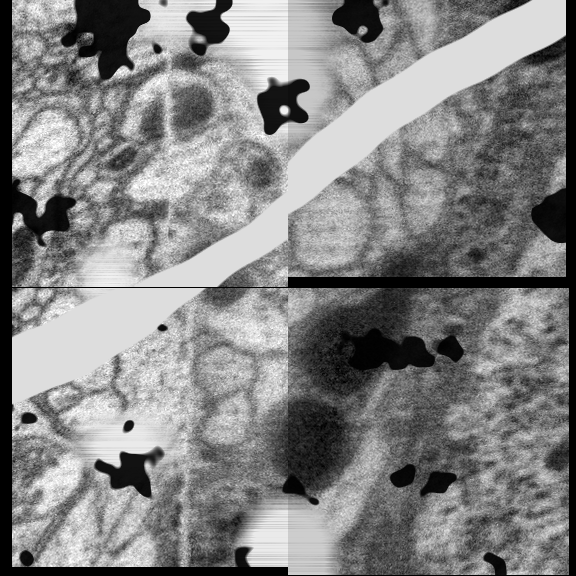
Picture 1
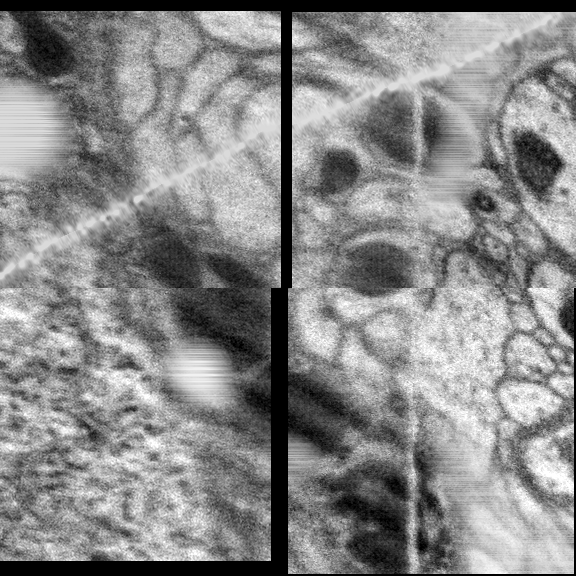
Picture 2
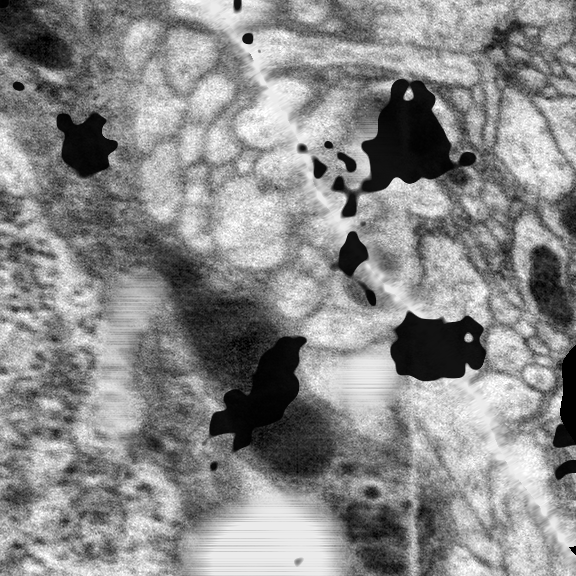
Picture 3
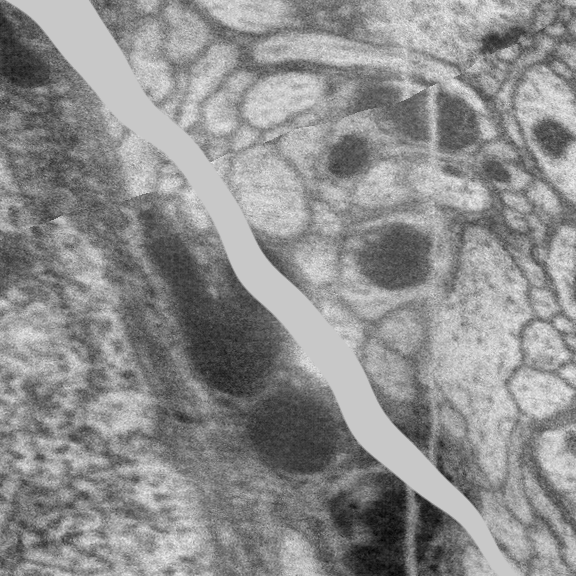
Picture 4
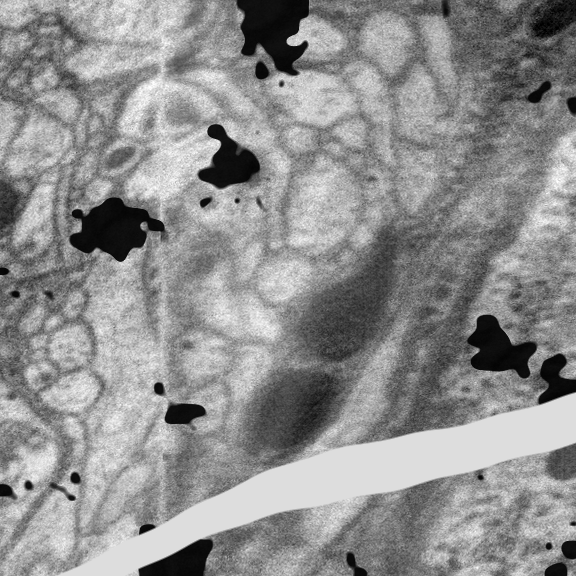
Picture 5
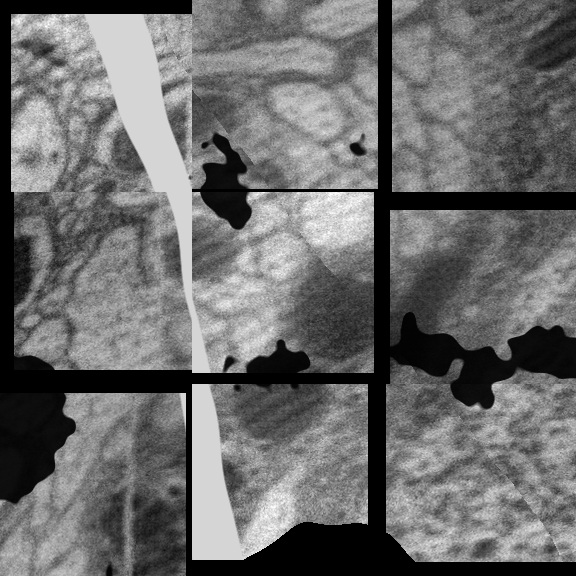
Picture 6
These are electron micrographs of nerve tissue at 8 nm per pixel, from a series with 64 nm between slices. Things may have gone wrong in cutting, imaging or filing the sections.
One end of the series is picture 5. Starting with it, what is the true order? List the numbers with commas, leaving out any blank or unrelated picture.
5, 1, 3, 6, 4, 2

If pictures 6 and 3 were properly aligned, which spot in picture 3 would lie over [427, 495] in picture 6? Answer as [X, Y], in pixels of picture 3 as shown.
[165, 532]

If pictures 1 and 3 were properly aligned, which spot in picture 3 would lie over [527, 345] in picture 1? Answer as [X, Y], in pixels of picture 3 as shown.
[59, 330]

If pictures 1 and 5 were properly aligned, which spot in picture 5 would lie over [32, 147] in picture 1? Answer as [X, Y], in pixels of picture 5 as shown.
[23, 148]

